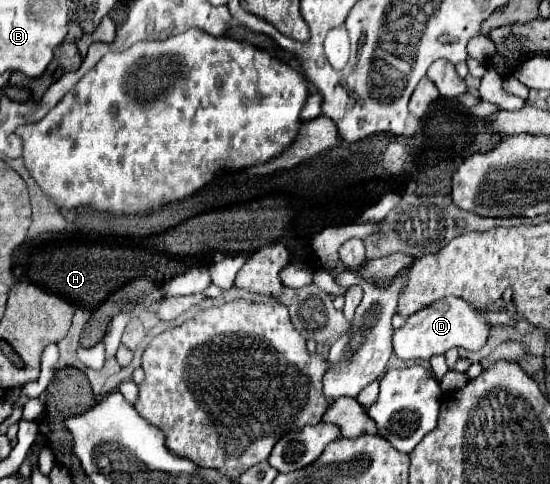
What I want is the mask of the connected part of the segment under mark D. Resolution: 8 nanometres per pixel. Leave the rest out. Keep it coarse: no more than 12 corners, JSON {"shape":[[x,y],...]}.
{"shape":[[447,297],[393,331],[403,361],[451,347],[477,351],[489,337],[485,313]]}

